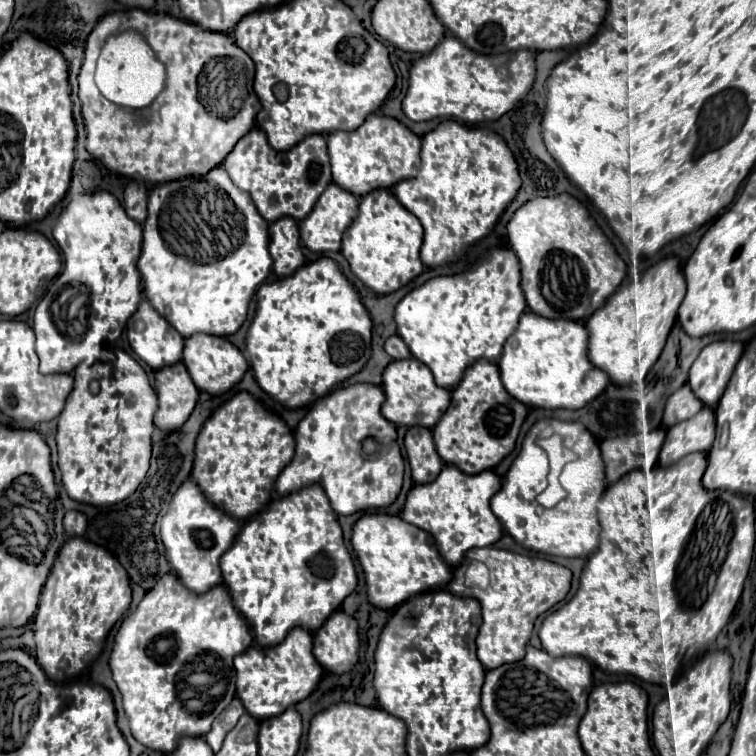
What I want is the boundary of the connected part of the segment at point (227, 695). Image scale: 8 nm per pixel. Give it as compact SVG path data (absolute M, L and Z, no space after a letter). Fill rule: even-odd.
M174 573L160 577L138 609L122 621L110 653L112 677L122 693L132 735L154 751L170 753L180 735L208 733L214 717L236 695L232 659L252 643L250 625L234 609L224 583L198 595L190 593ZM174 683L176 691L182 691L182 699L176 697Z

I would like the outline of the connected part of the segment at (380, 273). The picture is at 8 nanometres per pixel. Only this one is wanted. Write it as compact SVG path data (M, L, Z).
M374 189L362 197L358 215L342 237L342 253L352 273L376 293L392 293L422 273L422 223L388 189Z

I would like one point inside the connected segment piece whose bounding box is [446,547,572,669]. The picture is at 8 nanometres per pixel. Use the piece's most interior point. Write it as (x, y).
(521, 587)

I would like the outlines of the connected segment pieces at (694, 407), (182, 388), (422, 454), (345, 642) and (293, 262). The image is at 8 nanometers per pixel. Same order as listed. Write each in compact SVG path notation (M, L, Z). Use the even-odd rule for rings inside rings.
M684 383L678 391L674 391L664 407L664 415L662 415L662 423L664 427L672 427L678 421L690 419L692 415L696 415L702 409L702 401L698 401L698 397L692 393L690 385Z
M182 361L158 369L154 373L154 387L160 403L154 423L164 431L176 431L190 417L198 401L198 387L190 381Z
M410 427L404 437L408 463L414 483L430 483L442 469L442 459L434 449L432 431L428 427Z
M342 609L334 611L324 625L314 631L314 655L318 663L332 671L344 673L358 661L358 623Z
M282 217L270 223L270 255L278 277L292 275L304 263L298 221L294 217Z

